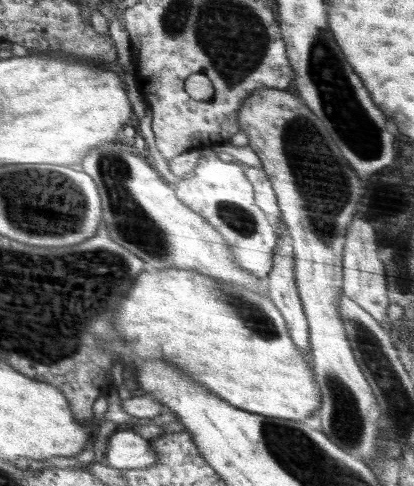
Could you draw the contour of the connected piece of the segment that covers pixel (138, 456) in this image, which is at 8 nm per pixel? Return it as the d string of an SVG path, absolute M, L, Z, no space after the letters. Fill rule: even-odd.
M131 429L115 432L106 444L104 463L118 470L153 467L160 457L151 441Z

